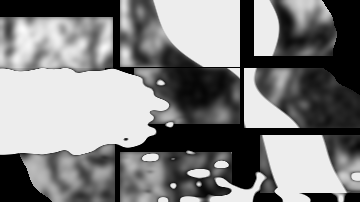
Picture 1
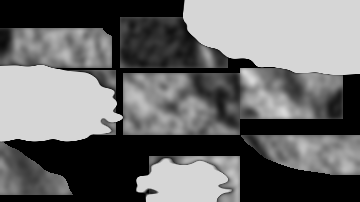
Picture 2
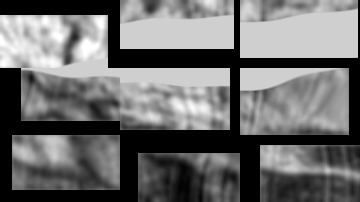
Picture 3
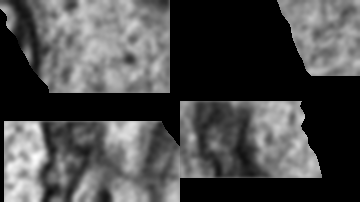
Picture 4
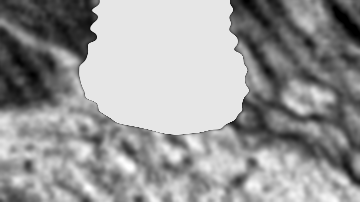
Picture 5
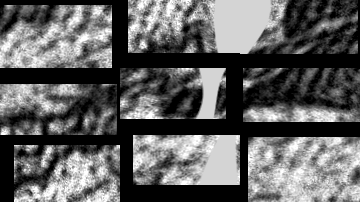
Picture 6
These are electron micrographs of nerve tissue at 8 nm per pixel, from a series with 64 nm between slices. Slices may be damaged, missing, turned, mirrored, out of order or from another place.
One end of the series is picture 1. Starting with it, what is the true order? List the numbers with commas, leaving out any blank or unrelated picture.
1, 3, 5, 4, 2, 6

